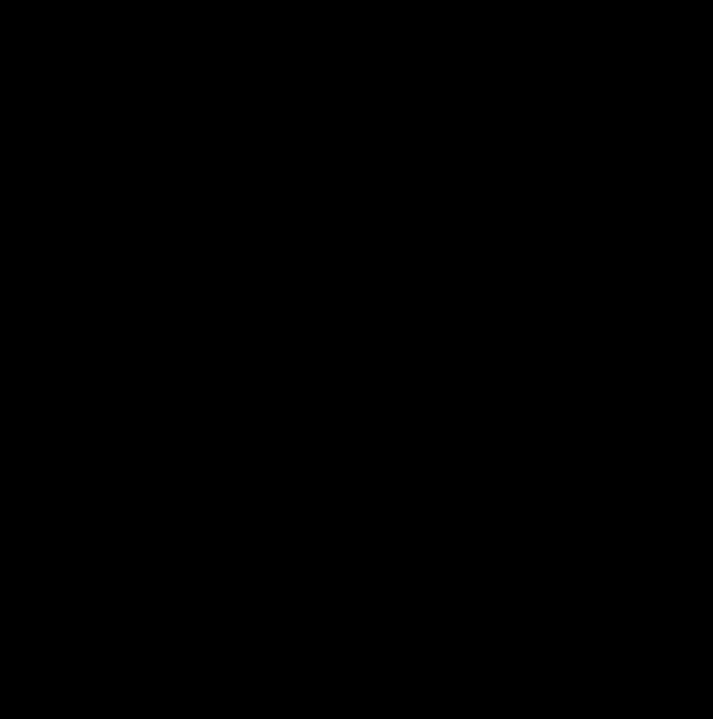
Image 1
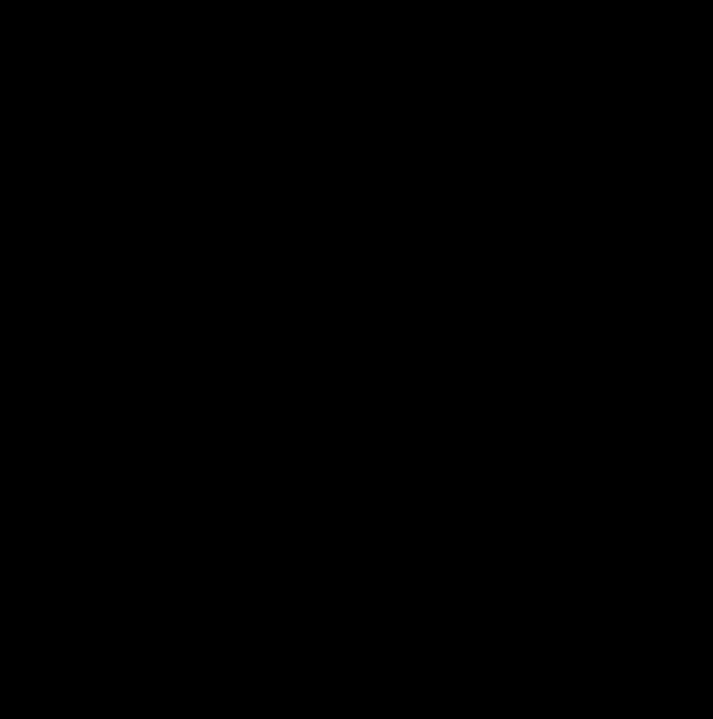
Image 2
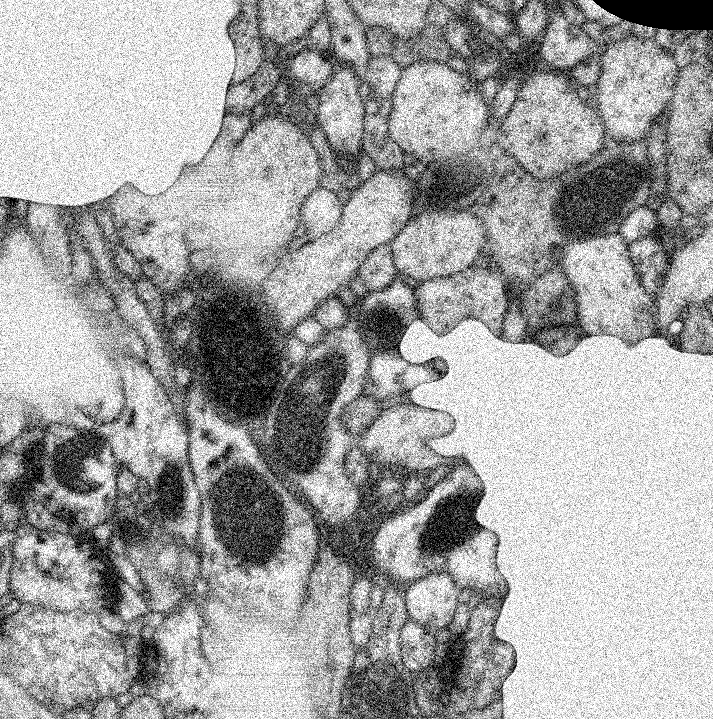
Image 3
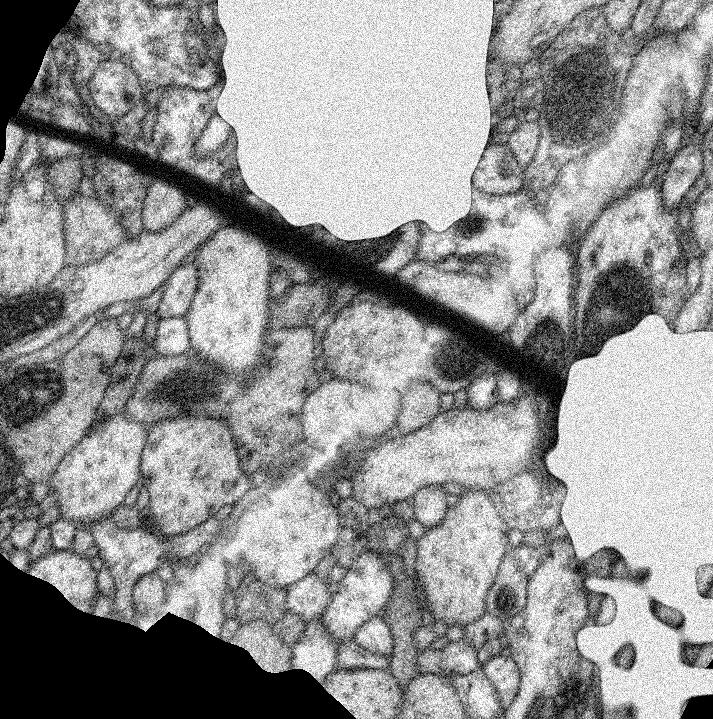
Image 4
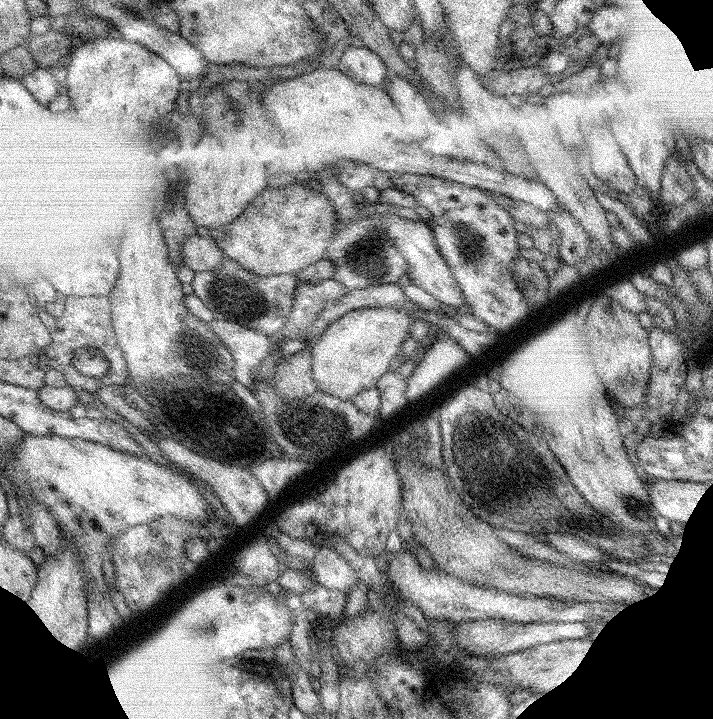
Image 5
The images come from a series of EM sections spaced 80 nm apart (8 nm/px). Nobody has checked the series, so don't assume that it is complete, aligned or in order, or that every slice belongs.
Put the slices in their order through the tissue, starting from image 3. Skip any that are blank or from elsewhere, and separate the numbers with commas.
3, 4, 5

